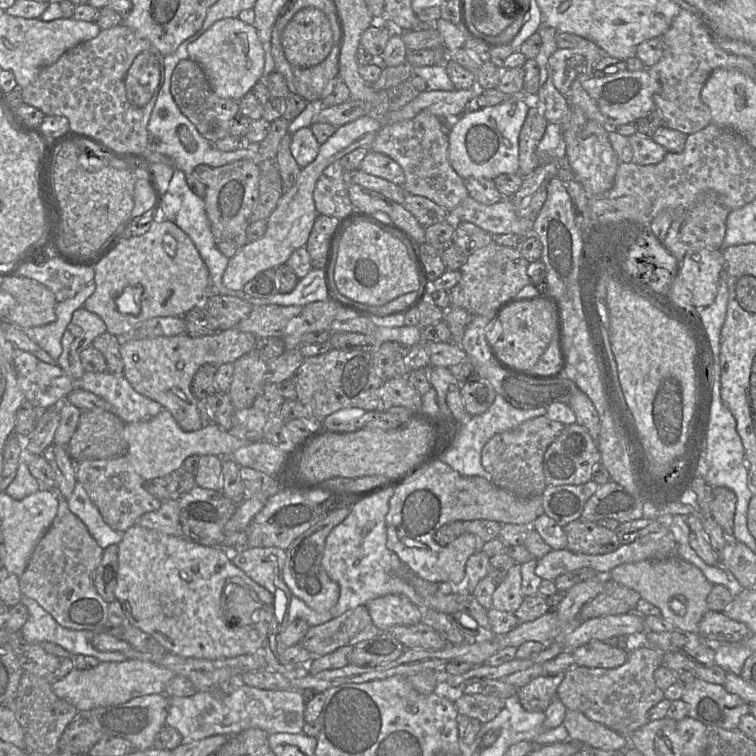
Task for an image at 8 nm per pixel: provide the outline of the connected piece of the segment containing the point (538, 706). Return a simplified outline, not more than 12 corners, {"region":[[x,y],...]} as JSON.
{"region":[[564,673],[541,675],[517,690],[522,707],[545,712]]}

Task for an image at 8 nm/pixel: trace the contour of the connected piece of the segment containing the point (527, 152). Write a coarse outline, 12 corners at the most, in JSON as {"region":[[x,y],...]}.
{"region":[[540,106],[528,109],[519,133],[519,171],[538,166],[536,147],[548,122]]}

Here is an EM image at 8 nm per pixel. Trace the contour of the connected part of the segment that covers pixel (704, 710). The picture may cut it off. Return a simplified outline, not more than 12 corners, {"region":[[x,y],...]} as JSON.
{"region":[[696,678],[681,698],[706,726],[738,729],[748,704],[724,685]]}

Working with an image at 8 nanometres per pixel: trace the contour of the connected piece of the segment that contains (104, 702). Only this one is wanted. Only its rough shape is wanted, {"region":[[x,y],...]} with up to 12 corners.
{"region":[[126,659],[52,685],[79,712],[164,693],[176,674]]}

